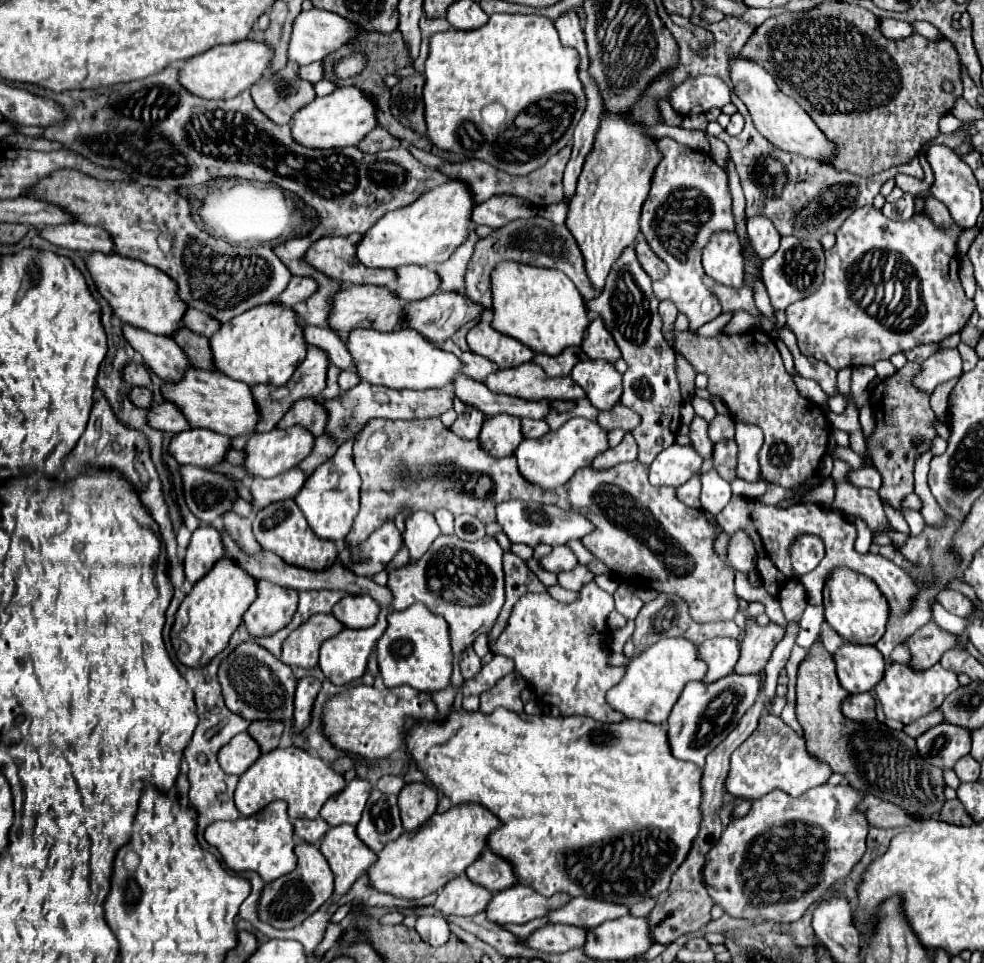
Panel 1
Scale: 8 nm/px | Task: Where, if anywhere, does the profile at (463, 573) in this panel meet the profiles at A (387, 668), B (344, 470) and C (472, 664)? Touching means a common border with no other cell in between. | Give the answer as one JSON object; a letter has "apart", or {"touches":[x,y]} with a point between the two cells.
{"A":{"touches":[446,623]},"B":"apart","C":{"touches":[459,661]}}

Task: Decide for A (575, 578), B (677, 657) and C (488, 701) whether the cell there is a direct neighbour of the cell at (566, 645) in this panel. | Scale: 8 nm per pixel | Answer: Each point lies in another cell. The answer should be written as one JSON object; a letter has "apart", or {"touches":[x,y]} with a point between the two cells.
{"A":{"touches":[584,586]},"B":{"touches":[612,688]},"C":{"touches":[522,678]}}

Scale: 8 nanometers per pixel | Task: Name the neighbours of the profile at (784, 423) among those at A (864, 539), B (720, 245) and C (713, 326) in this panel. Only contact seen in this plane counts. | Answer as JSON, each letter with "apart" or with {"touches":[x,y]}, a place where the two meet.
{"A":"apart","B":"apart","C":{"touches":[707,335]}}

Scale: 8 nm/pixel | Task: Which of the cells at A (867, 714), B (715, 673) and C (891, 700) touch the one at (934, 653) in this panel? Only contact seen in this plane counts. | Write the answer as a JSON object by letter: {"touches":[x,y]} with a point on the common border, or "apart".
{"A":"apart","B":"apart","C":{"touches":[925,669]}}

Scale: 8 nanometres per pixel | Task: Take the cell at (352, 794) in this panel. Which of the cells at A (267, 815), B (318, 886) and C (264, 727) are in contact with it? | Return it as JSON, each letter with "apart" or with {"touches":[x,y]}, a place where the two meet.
{"A":"apart","B":"apart","C":"apart"}

